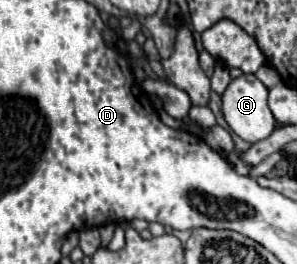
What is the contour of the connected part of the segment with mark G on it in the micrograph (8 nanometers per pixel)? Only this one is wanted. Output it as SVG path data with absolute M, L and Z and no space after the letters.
M255 75L233 79L221 99L225 121L241 139L257 143L275 129L275 117L267 107L267 87Z

